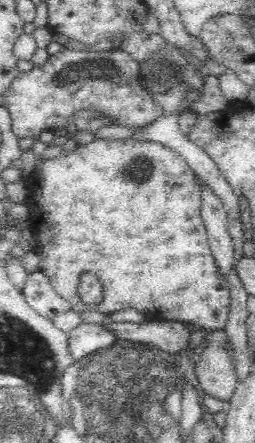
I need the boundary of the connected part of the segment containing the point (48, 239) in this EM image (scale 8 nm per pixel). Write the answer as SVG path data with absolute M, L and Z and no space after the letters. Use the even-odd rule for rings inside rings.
M132 137L118 140L105 140L96 138L86 144L78 144L74 150L65 150L54 159L39 161L36 163L34 171L26 178L25 184L28 186L29 195L25 201L27 209L27 219L30 223L30 230L39 239L37 252L39 254L39 270L43 272L54 290L71 304L71 309L76 312L100 311L106 315L112 314L120 309L134 307L144 314L155 315L154 319L173 320L179 322L192 323L194 327L203 327L211 330L223 328L230 312L230 285L223 277L215 265L213 254L211 253L208 233L202 215L200 214L201 198L200 186L196 183L196 173L185 162L175 150L169 149L161 143L154 141L137 141ZM83 272L95 273L103 288L103 301L100 304L86 304L78 294L80 275Z

